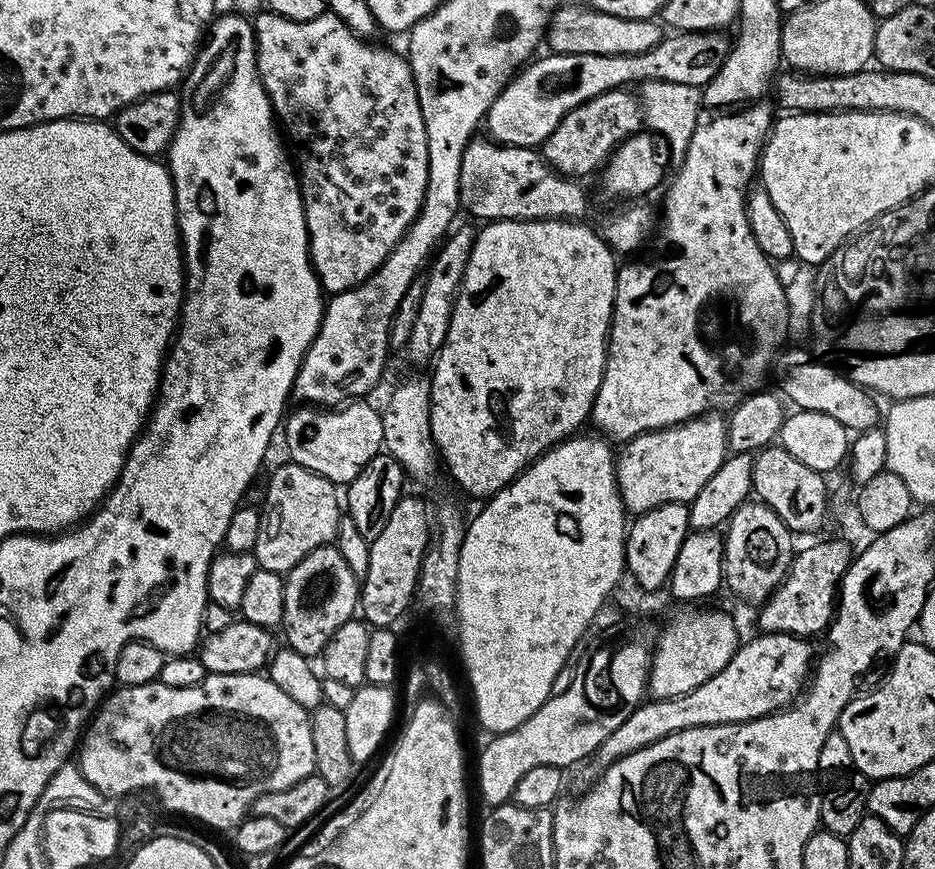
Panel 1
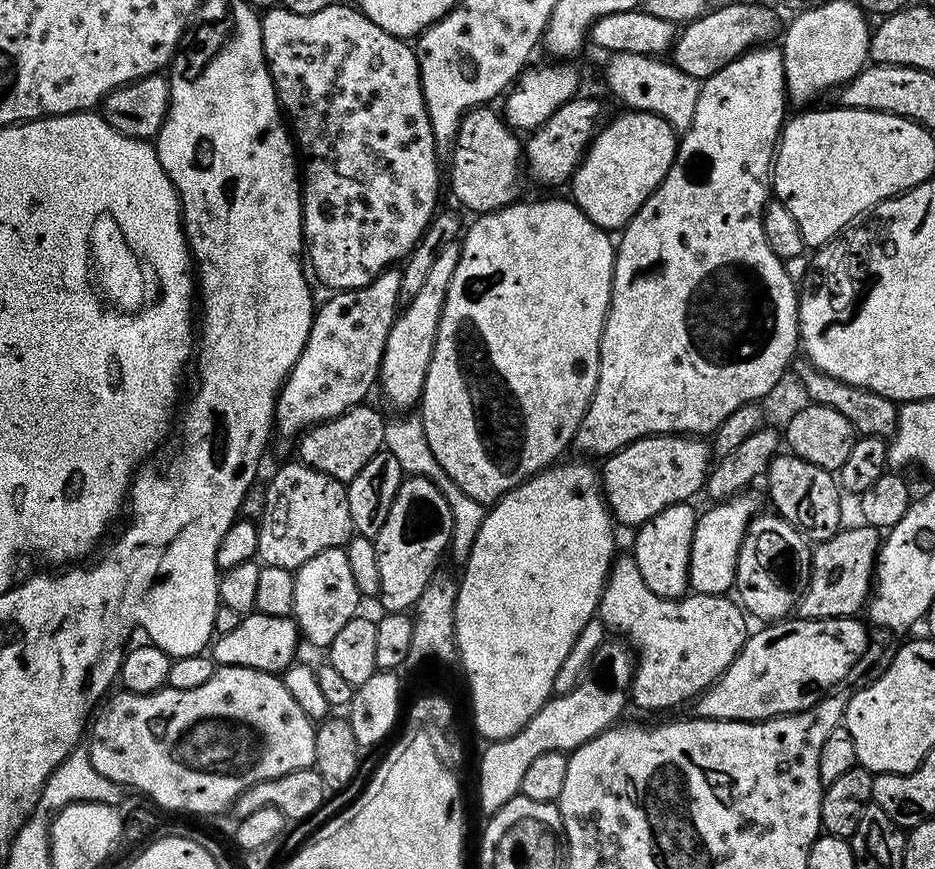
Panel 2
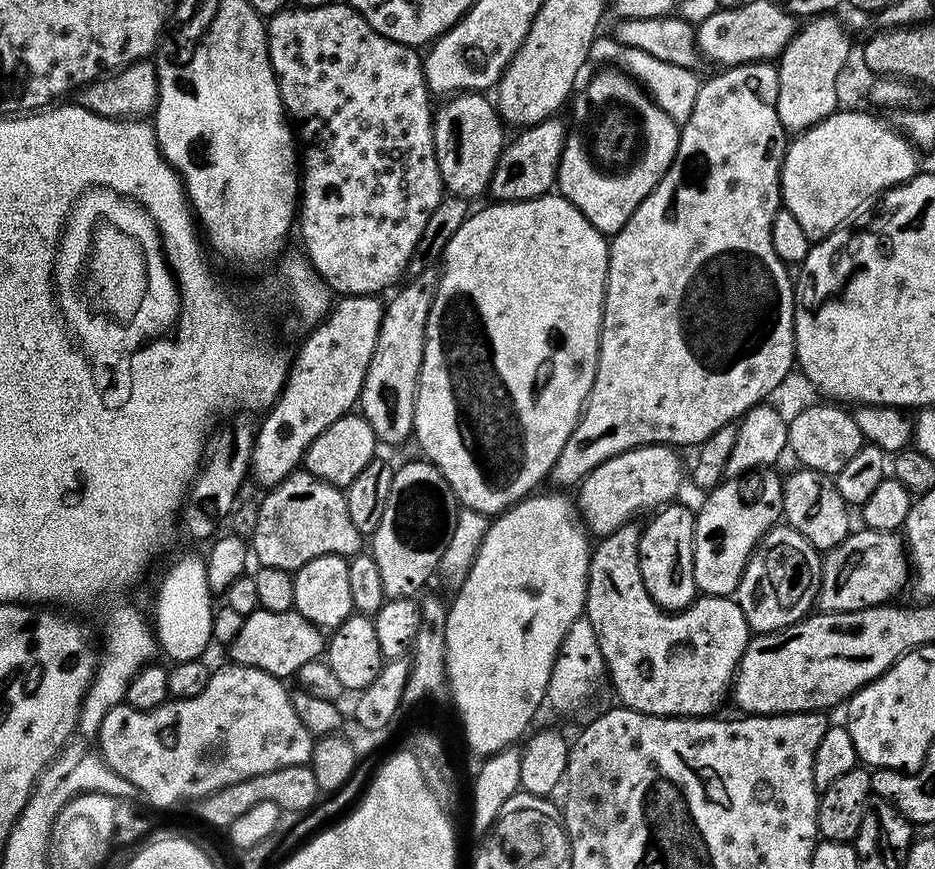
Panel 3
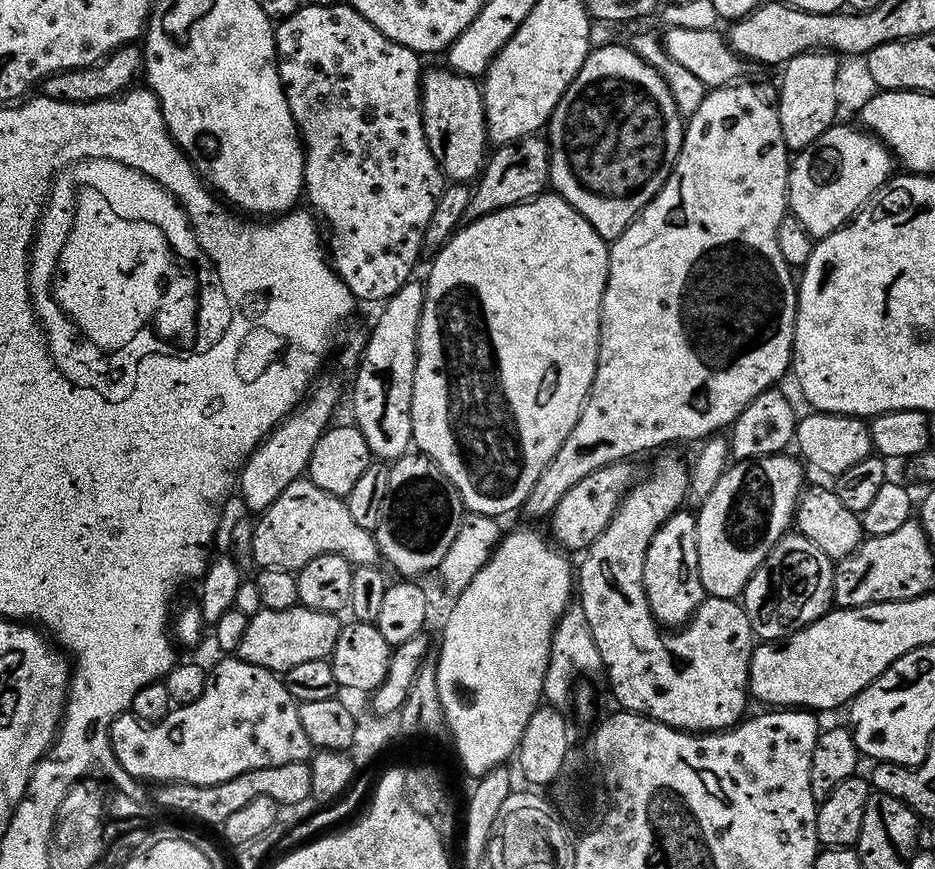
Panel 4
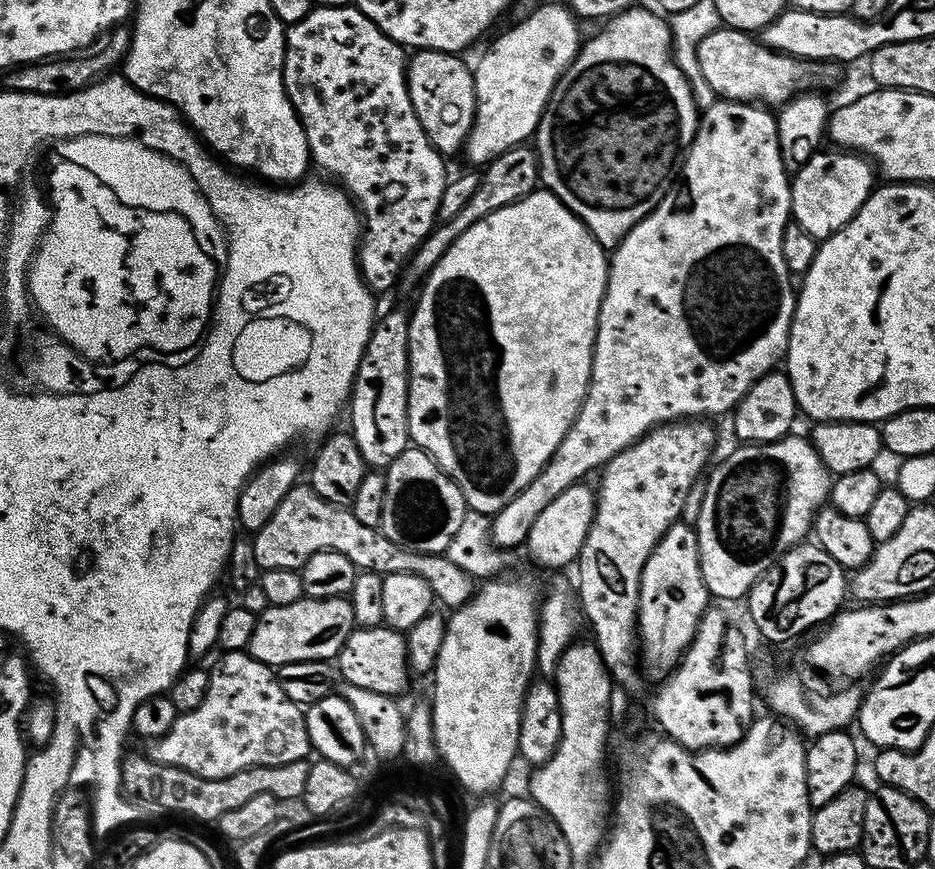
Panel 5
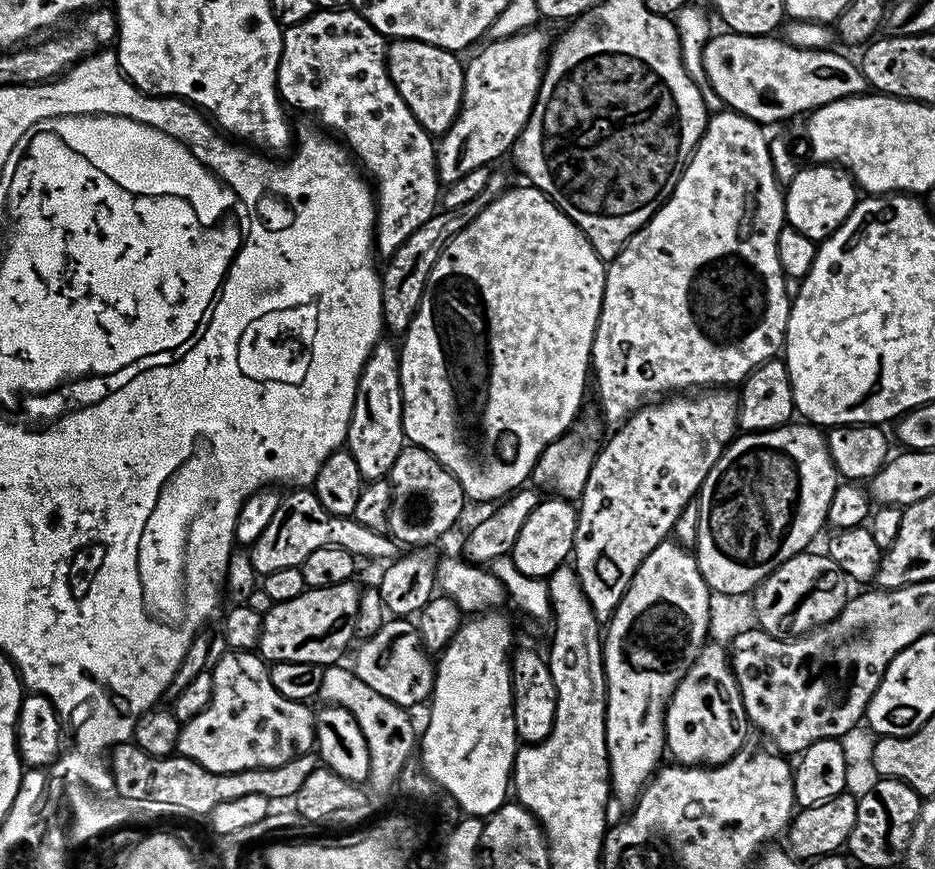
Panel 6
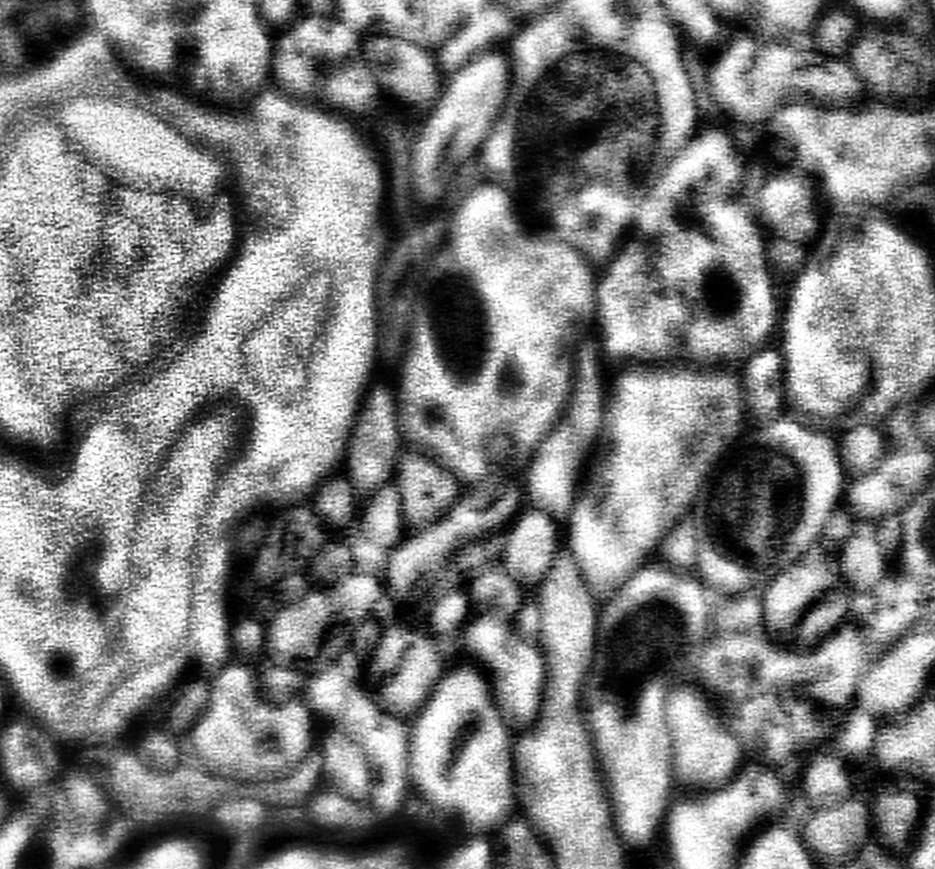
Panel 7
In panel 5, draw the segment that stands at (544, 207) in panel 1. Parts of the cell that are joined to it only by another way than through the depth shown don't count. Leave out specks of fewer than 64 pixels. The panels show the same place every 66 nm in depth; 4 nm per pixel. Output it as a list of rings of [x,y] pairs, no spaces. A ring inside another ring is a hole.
[[[417,49],[405,67],[408,93],[415,116],[432,146],[448,158],[465,147],[465,140],[476,118],[473,71],[460,59],[457,53]]]

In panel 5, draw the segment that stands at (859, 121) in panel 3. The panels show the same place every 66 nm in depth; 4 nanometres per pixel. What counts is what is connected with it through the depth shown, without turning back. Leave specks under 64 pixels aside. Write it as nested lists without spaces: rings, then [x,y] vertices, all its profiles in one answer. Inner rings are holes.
[[[817,150],[806,163],[799,165],[797,172],[800,173],[797,176],[795,173],[790,180],[794,197],[792,216],[795,223],[807,225],[809,234],[820,242],[851,222],[854,214],[866,203],[868,195],[874,190],[874,168],[863,155],[851,150],[824,151]],[[832,184],[836,187],[836,197],[832,197]]]

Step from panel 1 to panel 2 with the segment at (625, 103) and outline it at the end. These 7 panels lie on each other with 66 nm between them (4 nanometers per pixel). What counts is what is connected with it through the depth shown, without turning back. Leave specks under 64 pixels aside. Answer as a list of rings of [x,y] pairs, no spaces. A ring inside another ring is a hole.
[[[567,100],[546,122],[527,137],[522,152],[526,157],[526,172],[540,184],[564,184],[571,181],[576,168],[584,161],[584,153],[598,131],[600,104],[596,100]]]

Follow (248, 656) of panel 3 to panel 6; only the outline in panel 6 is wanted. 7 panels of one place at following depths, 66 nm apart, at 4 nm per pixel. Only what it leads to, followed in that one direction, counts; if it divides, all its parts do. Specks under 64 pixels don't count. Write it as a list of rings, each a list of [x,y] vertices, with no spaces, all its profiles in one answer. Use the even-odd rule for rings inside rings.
[[[355,583],[338,586],[322,586],[321,588],[305,588],[298,598],[290,598],[290,602],[273,604],[269,612],[263,613],[260,621],[258,652],[265,661],[286,663],[308,663],[321,666],[332,666],[340,656],[340,635],[348,628],[348,619],[360,608],[360,592]]]

